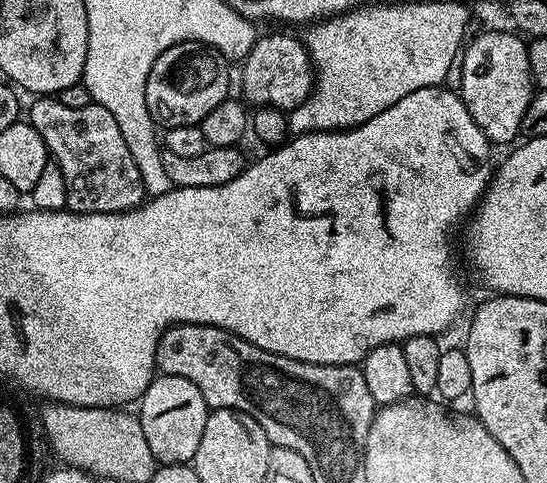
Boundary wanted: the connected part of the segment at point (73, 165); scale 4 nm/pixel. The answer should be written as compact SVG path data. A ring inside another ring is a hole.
M37 98L33 105L28 105L28 123L39 130L43 142L49 148L52 163L63 170L63 182L67 182L67 202L65 208L71 212L126 212L138 208L146 199L143 178L139 178L139 170L135 167L131 153L127 150L127 142L123 142L123 134L115 123L115 114L111 110L103 110L98 104L79 106L79 110L71 110L71 106L63 106L57 98Z

